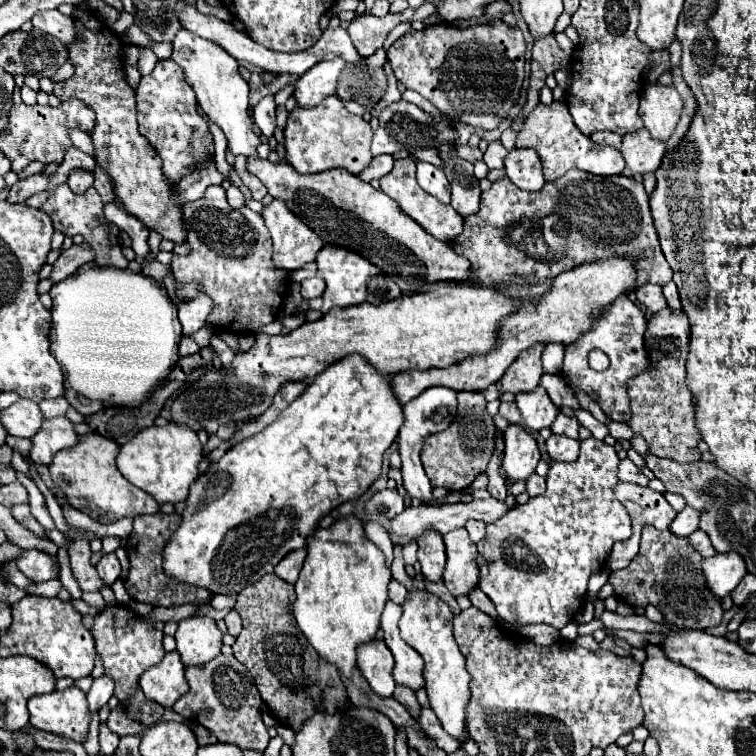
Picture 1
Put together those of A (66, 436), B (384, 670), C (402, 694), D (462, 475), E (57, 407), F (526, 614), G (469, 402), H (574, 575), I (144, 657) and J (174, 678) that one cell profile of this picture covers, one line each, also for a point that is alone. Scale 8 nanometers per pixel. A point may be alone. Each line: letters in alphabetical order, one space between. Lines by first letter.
A
B
C
D G
E
F H
I
J

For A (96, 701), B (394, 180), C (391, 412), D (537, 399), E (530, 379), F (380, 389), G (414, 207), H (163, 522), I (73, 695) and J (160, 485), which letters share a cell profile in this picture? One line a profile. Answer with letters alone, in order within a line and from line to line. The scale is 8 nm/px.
A
B G
C F
D
E
H
I
J

